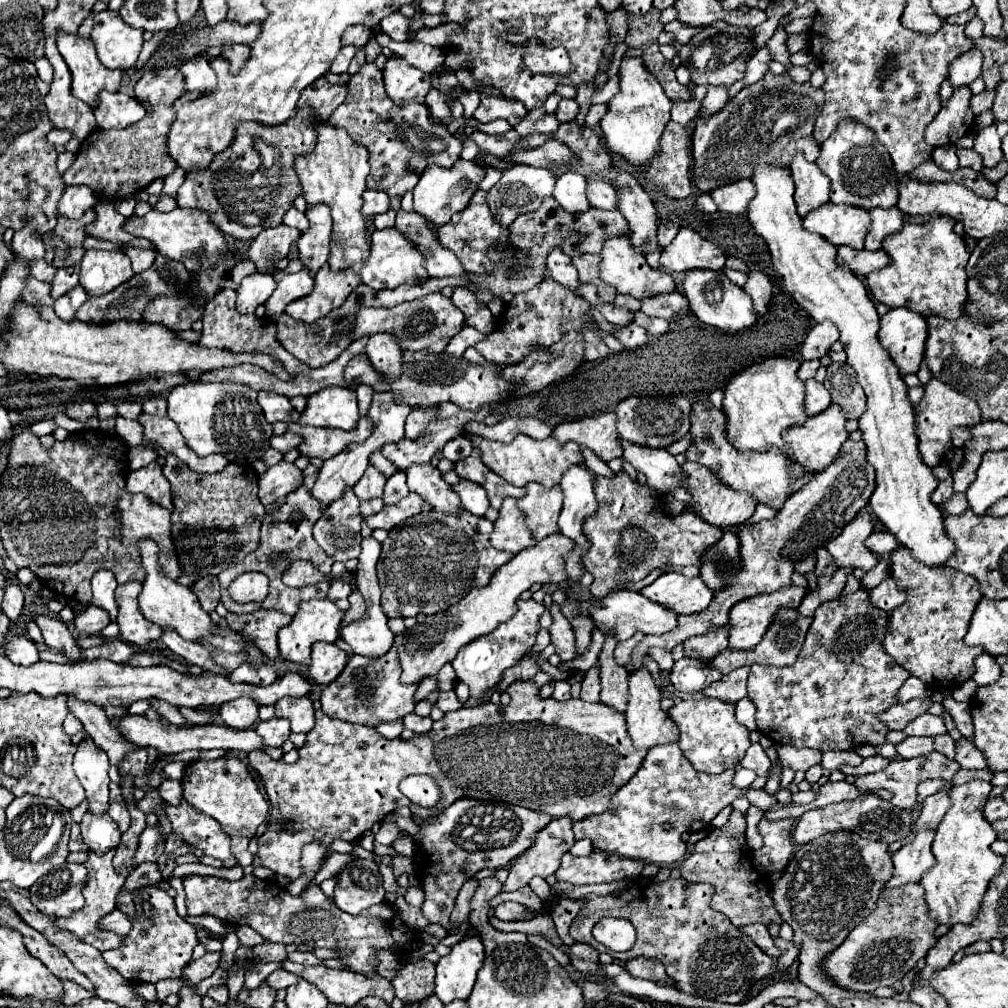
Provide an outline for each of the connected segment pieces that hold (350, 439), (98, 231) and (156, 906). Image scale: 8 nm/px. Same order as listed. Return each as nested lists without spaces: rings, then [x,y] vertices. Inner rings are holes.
[[[361,417],[357,427],[351,431],[343,429],[323,429],[323,427],[305,427],[299,423],[291,423],[289,431],[299,433],[303,437],[303,443],[299,445],[299,451],[307,457],[319,457],[319,459],[331,459],[333,455],[341,453],[347,445],[365,441],[371,435],[371,421],[367,417]]]
[[[99,201],[95,205],[95,213],[97,213],[97,219],[87,227],[89,235],[107,239],[107,241],[111,241],[111,243],[115,243],[119,247],[123,247],[123,243],[133,239],[133,235],[129,235],[123,229],[123,215],[119,215],[113,209],[111,201]]]
[[[143,887],[135,891],[121,891],[117,909],[127,913],[127,917],[131,917],[133,929],[123,937],[123,945],[119,949],[101,953],[105,963],[111,965],[115,971],[123,973],[123,977],[131,983],[143,983],[143,981],[157,983],[159,979],[183,977],[183,965],[191,961],[193,947],[197,945],[197,931],[191,923],[179,917],[173,899],[159,887]],[[137,897],[141,897],[141,901],[147,901],[153,907],[151,915],[145,913],[137,915],[135,907]]]

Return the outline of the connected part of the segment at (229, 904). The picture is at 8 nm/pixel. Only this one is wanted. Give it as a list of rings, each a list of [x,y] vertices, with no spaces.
[[[245,875],[239,881],[227,881],[219,877],[185,877],[185,895],[187,895],[187,915],[213,915],[221,921],[227,921],[235,927],[249,925],[267,941],[279,941],[283,945],[313,945],[313,947],[327,947],[335,951],[343,951],[345,947],[353,949],[353,955],[343,957],[345,965],[349,965],[353,971],[363,973],[367,977],[373,977],[373,967],[377,965],[375,953],[381,949],[399,949],[407,947],[409,941],[409,929],[395,913],[393,905],[379,903],[369,909],[365,909],[359,915],[343,913],[329,897],[323,895],[323,891],[317,885],[311,885],[301,895],[293,897],[287,889],[265,883],[263,879],[257,879],[255,875]]]

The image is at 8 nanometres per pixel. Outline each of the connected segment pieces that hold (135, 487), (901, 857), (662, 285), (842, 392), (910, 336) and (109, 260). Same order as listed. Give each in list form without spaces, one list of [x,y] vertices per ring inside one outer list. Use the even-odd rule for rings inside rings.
[[[149,463],[149,465],[141,467],[141,469],[129,471],[125,487],[127,487],[129,493],[143,493],[153,503],[173,511],[169,481],[161,473],[161,465],[159,463]]]
[[[935,829],[917,831],[913,841],[903,845],[897,853],[893,853],[893,877],[885,887],[899,887],[905,883],[919,883],[921,875],[935,865],[935,857],[931,853],[931,843],[935,837]]]
[[[613,237],[605,241],[605,247],[601,251],[601,279],[609,285],[613,285],[617,289],[617,293],[623,295],[631,295],[635,299],[647,299],[647,297],[655,297],[659,293],[671,293],[677,289],[673,277],[665,271],[659,269],[651,269],[645,261],[643,253],[635,253],[635,249],[631,249],[627,237]]]
[[[831,363],[827,367],[825,389],[831,393],[831,401],[843,407],[847,419],[859,419],[865,413],[865,393],[849,365]]]
[[[891,309],[881,317],[879,343],[899,367],[901,375],[917,373],[925,353],[927,321],[909,309]]]
[[[89,249],[81,261],[79,285],[87,291],[87,295],[105,295],[129,281],[133,275],[131,263],[123,251]]]

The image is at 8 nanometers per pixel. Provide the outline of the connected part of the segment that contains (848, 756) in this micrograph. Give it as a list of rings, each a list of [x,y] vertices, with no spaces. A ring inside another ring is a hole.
[[[827,751],[827,753],[823,753],[821,765],[825,769],[829,769],[829,771],[835,771],[835,769],[839,769],[843,765],[857,767],[857,765],[861,765],[862,761],[863,757],[857,755],[855,751]]]

